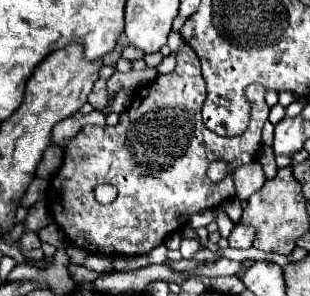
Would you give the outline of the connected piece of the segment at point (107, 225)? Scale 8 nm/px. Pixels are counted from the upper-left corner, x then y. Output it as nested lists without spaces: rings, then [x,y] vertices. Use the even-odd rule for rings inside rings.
[[[181,44],[177,50],[177,68],[171,74],[157,76],[153,82],[143,86],[137,94],[141,96],[133,106],[129,106],[117,126],[93,126],[87,124],[79,130],[75,138],[71,138],[65,146],[65,160],[55,178],[51,180],[51,188],[47,192],[47,204],[51,210],[53,220],[61,226],[65,236],[71,240],[73,246],[83,248],[89,254],[103,254],[103,256],[141,256],[151,252],[155,246],[163,244],[165,238],[185,226],[189,216],[205,210],[217,208],[225,200],[235,196],[235,186],[231,178],[213,184],[205,170],[213,160],[225,160],[233,166],[253,162],[259,148],[261,148],[261,130],[269,116],[269,106],[265,104],[265,88],[259,84],[251,84],[245,90],[245,98],[251,104],[251,122],[247,130],[237,138],[221,138],[211,132],[201,120],[201,108],[207,98],[205,80],[201,76],[201,66],[197,54],[187,46]],[[97,184],[113,184],[117,188],[117,200],[111,204],[99,204],[93,198],[93,188]]]

